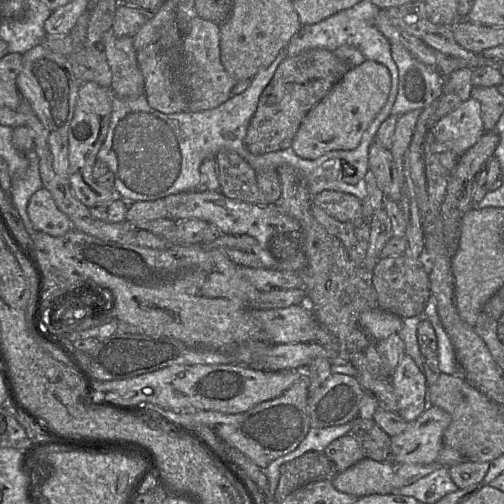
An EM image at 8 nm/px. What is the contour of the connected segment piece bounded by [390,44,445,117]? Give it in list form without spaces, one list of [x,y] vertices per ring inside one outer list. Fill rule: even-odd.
[[[391,45],[399,71],[398,94],[390,114],[401,116],[430,106],[442,94],[445,78],[415,59],[402,45]]]

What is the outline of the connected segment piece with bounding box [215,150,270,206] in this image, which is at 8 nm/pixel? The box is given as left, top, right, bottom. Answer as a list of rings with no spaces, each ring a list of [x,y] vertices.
[[[220,150],[215,160],[219,191],[225,197],[259,206],[270,204],[257,184],[256,172],[238,154],[231,150]]]

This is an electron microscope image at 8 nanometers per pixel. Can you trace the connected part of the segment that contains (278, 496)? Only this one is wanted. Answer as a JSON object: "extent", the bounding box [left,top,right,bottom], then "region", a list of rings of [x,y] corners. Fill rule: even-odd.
{"extent":[274,451,338,503],"region":[[[308,451],[280,466],[274,500],[281,503],[296,489],[313,482],[332,481],[338,473],[336,464],[324,451]]]}

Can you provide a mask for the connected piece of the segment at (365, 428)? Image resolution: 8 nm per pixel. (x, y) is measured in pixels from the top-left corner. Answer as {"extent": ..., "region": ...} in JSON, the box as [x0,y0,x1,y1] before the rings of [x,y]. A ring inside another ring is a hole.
{"extent":[351,417,393,463],"region":[[[356,417],[351,422],[351,435],[359,442],[365,458],[393,463],[391,437],[373,419]]]}

